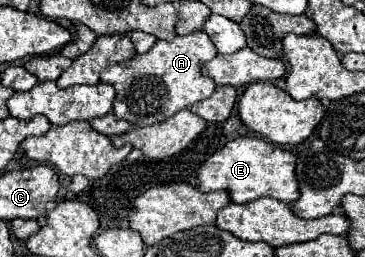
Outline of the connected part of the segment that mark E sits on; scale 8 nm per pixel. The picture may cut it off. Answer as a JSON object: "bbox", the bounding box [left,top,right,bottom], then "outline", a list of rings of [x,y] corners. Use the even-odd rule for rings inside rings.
{"bbox":[198,136,298,204],"outline":[[[244,136],[230,140],[222,150],[214,152],[200,168],[198,174],[198,188],[202,192],[214,192],[214,190],[228,190],[232,196],[232,202],[252,202],[262,196],[276,198],[286,204],[294,204],[298,200],[298,180],[296,180],[296,156],[288,150],[282,150],[280,146],[256,138],[256,136]]]}

